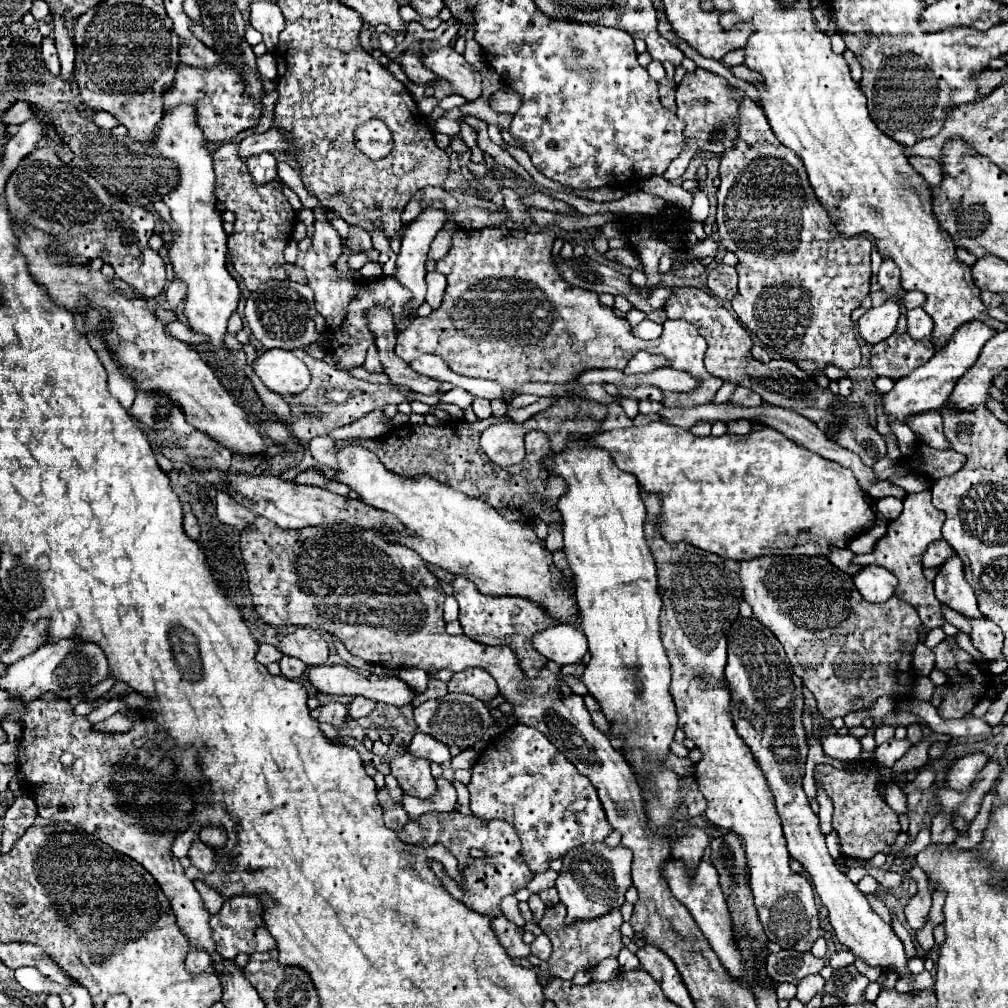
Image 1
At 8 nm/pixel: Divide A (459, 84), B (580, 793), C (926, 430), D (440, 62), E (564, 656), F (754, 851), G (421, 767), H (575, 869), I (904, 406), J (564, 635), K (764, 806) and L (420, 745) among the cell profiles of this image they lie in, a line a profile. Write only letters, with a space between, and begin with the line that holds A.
A D
B
C
E J
F K
G
H
I
L

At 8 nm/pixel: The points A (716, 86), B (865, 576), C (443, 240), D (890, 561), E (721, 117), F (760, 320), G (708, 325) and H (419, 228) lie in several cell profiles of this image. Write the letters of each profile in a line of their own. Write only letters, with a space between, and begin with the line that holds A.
A E
B
C
D
F
G
H

